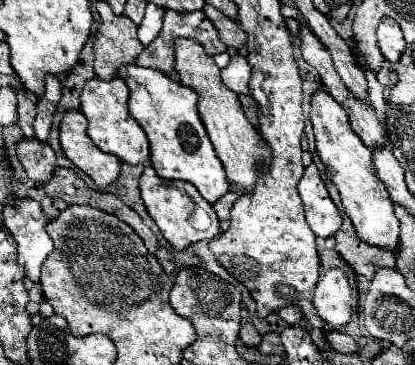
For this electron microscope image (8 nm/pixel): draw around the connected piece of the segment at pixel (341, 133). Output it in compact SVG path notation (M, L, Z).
M323 87L315 91L311 97L311 123L313 123L319 159L325 165L327 177L339 189L343 209L351 219L353 227L357 229L357 235L369 245L377 245L393 251L399 245L399 221L393 213L391 197L385 185L375 175L369 147L351 129L345 109Z

